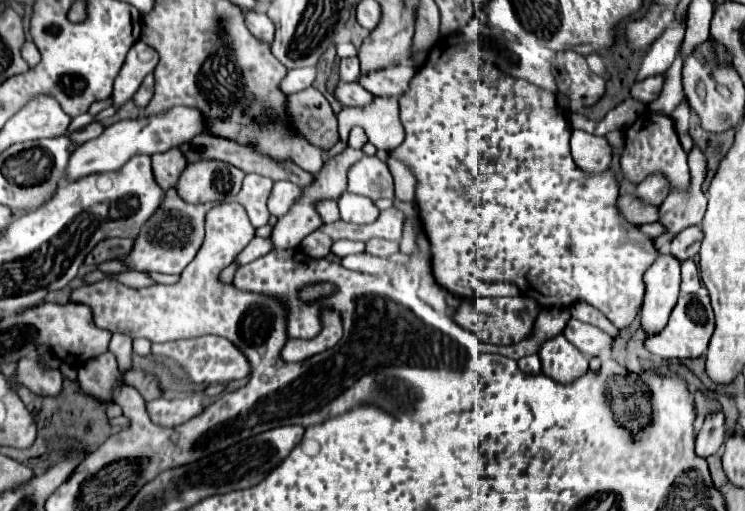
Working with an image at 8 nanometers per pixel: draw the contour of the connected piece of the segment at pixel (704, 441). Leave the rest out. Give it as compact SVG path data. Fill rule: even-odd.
M717 412L705 420L701 432L697 434L695 454L701 458L709 458L717 454L723 442L725 442L725 420L723 420L723 414Z

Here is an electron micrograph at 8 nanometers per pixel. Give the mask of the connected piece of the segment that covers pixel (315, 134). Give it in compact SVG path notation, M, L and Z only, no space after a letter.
M313 86L287 96L287 114L291 126L295 126L299 136L307 138L309 144L331 148L335 140L339 140L337 118L325 96Z

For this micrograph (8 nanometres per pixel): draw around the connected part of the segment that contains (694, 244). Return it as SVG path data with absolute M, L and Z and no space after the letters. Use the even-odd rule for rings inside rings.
M691 226L685 228L683 232L679 232L679 236L675 236L675 240L671 242L671 254L683 262L687 258L693 258L699 252L703 240L703 230L699 226Z

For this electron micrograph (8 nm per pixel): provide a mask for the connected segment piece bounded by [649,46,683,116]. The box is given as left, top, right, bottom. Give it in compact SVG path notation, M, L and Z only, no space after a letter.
M679 46L679 52L677 52L675 62L673 62L671 68L665 72L665 88L663 88L663 94L659 96L659 100L653 100L653 102L649 104L649 110L651 110L651 112L659 112L659 114L669 116L669 114L683 102L681 66L683 66L683 60L681 60L681 46Z

